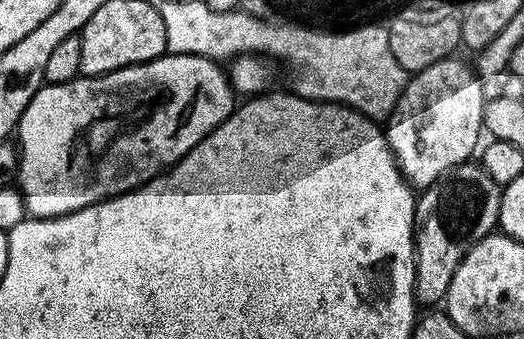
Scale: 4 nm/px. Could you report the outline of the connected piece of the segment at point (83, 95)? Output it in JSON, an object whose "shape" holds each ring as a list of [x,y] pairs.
{"shape":[[[163,53],[157,59],[147,63],[137,63],[131,67],[121,67],[107,75],[93,77],[79,77],[71,79],[69,83],[52,83],[43,85],[32,97],[28,109],[20,117],[16,128],[16,146],[18,148],[18,170],[16,172],[16,186],[22,193],[22,200],[27,212],[39,219],[55,219],[58,215],[67,215],[73,211],[84,209],[88,205],[98,203],[101,199],[111,199],[114,195],[123,195],[125,191],[135,191],[142,187],[149,179],[162,174],[163,171],[174,166],[195,147],[210,131],[214,131],[234,112],[236,106],[236,92],[230,85],[230,76],[224,70],[221,62],[206,59],[203,55],[171,55]]]}

